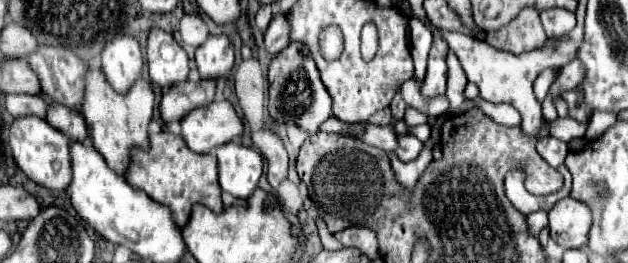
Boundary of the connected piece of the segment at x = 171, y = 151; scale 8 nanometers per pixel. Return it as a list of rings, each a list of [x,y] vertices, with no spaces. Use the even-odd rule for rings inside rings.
[[[166,130],[150,134],[150,150],[132,148],[130,164],[126,168],[126,180],[132,186],[144,190],[158,204],[168,206],[172,210],[172,220],[178,228],[188,222],[192,204],[204,204],[212,212],[222,212],[224,208],[220,200],[216,158],[212,154],[196,154],[188,150],[180,136]]]

